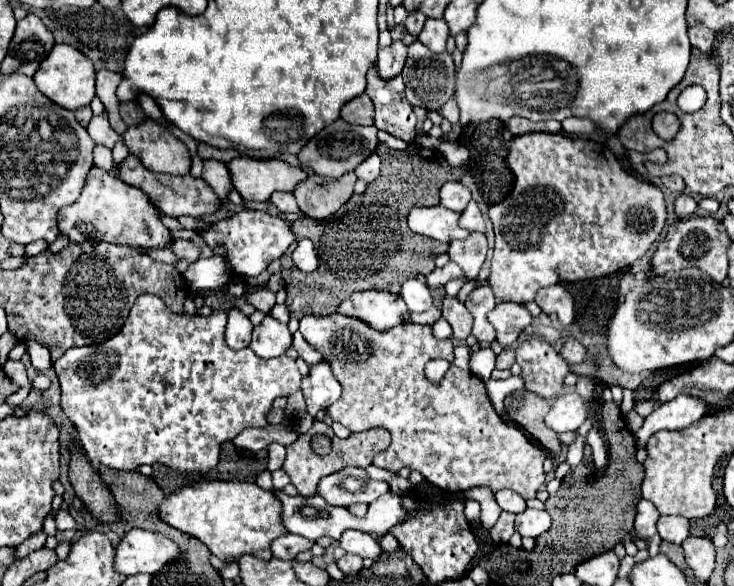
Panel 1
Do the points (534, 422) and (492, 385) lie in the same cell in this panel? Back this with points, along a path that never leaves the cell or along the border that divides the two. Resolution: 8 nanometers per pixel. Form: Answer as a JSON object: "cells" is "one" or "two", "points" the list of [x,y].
{"cells":"two","points":[[506,417],[507,412],[505,408],[505,399],[510,394],[512,394],[512,392],[515,392],[519,389],[523,389]]}

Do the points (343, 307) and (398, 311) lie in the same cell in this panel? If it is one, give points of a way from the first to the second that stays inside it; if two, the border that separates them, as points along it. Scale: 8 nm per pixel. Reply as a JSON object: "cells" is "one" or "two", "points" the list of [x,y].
{"cells":"one","points":[[349,310]]}

